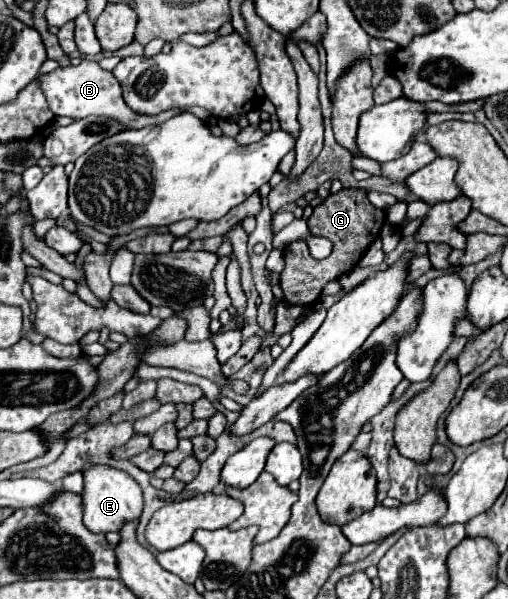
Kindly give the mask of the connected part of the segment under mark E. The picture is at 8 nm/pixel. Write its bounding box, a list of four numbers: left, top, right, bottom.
[84,466,144,534]

